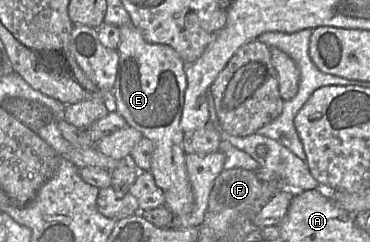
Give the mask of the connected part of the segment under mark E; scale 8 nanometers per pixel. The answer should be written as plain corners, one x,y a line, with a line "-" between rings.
132,24
120,28
120,42
117,51
119,53
119,65
109,105
113,111
126,120
127,126
135,128
144,138
152,141
154,152
150,172
154,176
155,183
164,193
165,205
168,209
171,210
175,217
186,217
194,208
194,194
188,177
185,163
186,153
183,148
185,132
180,126
187,88
186,64
172,47
147,42
141,32

